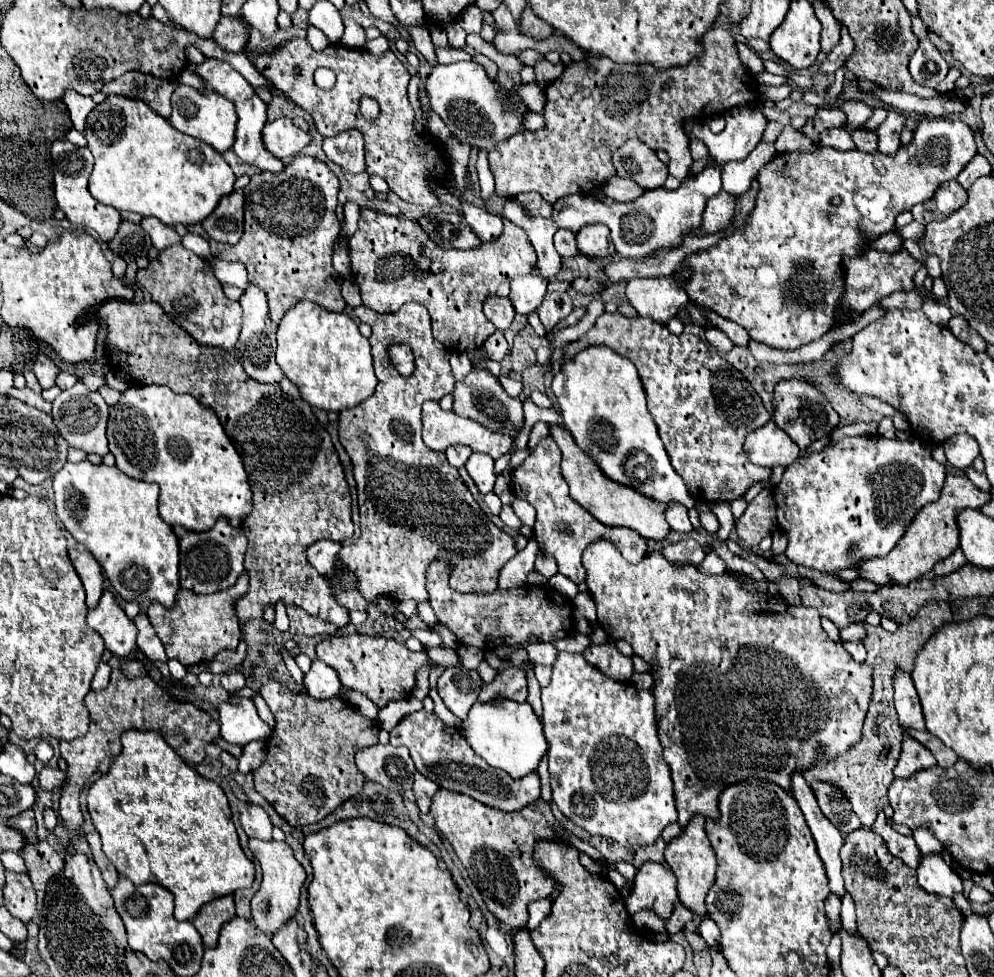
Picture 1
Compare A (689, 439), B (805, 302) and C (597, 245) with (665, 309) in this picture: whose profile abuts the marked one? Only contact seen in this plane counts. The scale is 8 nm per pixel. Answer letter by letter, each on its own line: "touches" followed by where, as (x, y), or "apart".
A: touches (652, 319)
B: touches (680, 282)
C: apart

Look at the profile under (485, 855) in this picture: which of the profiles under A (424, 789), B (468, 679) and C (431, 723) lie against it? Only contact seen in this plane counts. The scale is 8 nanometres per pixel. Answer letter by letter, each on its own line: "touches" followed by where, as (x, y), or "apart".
A: touches (431, 801)
B: apart
C: touches (485, 803)

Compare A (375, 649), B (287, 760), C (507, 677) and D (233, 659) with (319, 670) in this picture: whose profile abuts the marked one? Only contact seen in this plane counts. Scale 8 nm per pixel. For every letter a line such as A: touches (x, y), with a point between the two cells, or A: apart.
A: touches (332, 669)
B: touches (323, 699)
C: apart
D: apart

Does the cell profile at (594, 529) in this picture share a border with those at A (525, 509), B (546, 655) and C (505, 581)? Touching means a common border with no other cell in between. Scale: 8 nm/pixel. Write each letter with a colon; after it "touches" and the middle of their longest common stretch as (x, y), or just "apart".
A: touches (530, 505)
B: apart
C: touches (536, 543)

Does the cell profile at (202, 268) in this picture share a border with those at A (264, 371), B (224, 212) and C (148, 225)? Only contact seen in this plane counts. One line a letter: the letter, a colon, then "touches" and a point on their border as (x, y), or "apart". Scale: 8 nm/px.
A: touches (241, 325)
B: apart
C: touches (168, 246)

